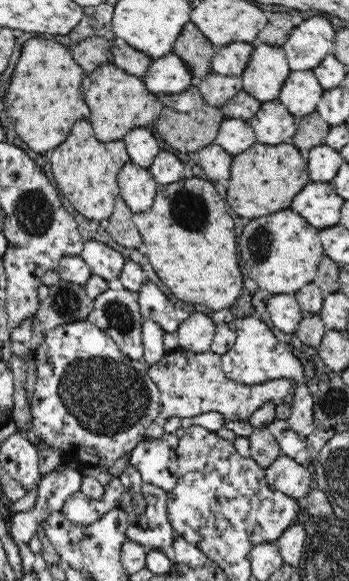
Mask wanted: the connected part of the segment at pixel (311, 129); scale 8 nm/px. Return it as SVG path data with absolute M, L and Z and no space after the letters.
M317 110L301 117L297 123L297 132L292 136L290 142L303 154L306 155L310 148L325 145L325 139L331 126L323 120Z

